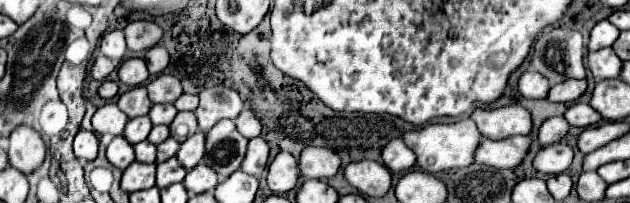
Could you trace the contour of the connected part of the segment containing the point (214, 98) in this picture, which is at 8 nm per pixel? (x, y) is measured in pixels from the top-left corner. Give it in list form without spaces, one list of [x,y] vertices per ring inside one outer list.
[[[222,84],[206,88],[198,96],[200,104],[196,108],[196,118],[202,132],[208,132],[222,118],[236,118],[244,108],[238,92]]]

